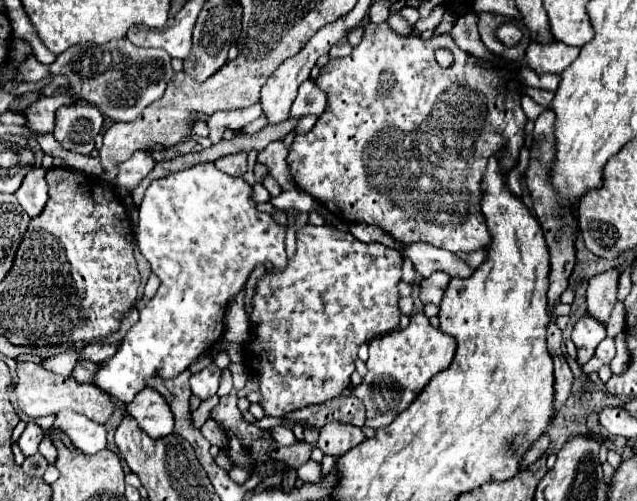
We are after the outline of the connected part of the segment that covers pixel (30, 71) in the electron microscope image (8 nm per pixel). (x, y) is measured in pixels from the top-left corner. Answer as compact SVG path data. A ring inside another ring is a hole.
M116 39L106 45L74 45L60 53L54 65L42 65L34 59L34 55L30 55L20 65L20 73L28 83L42 81L48 75L66 75L74 93L90 105L98 107L102 115L110 117L112 121L134 121L144 111L144 107L162 97L166 83L174 75L170 67L170 55L166 55L164 49L142 49L132 45L128 39Z

